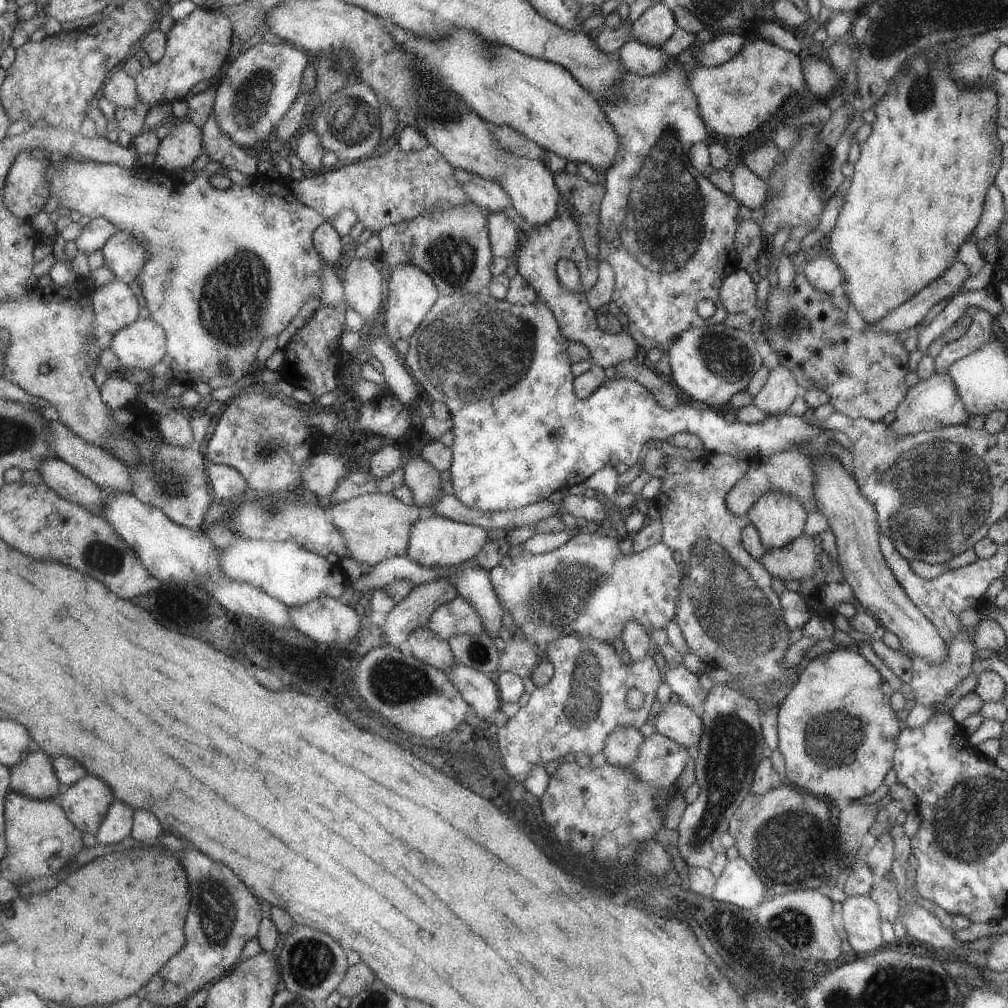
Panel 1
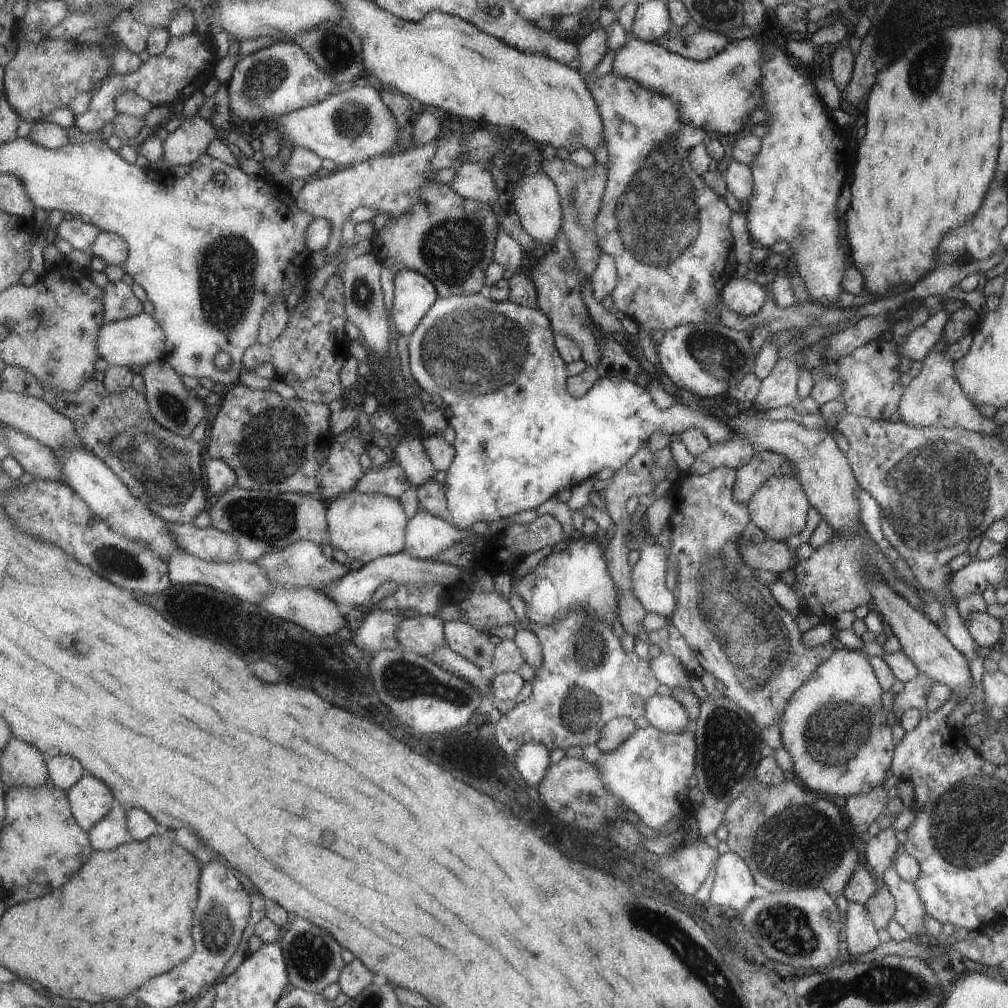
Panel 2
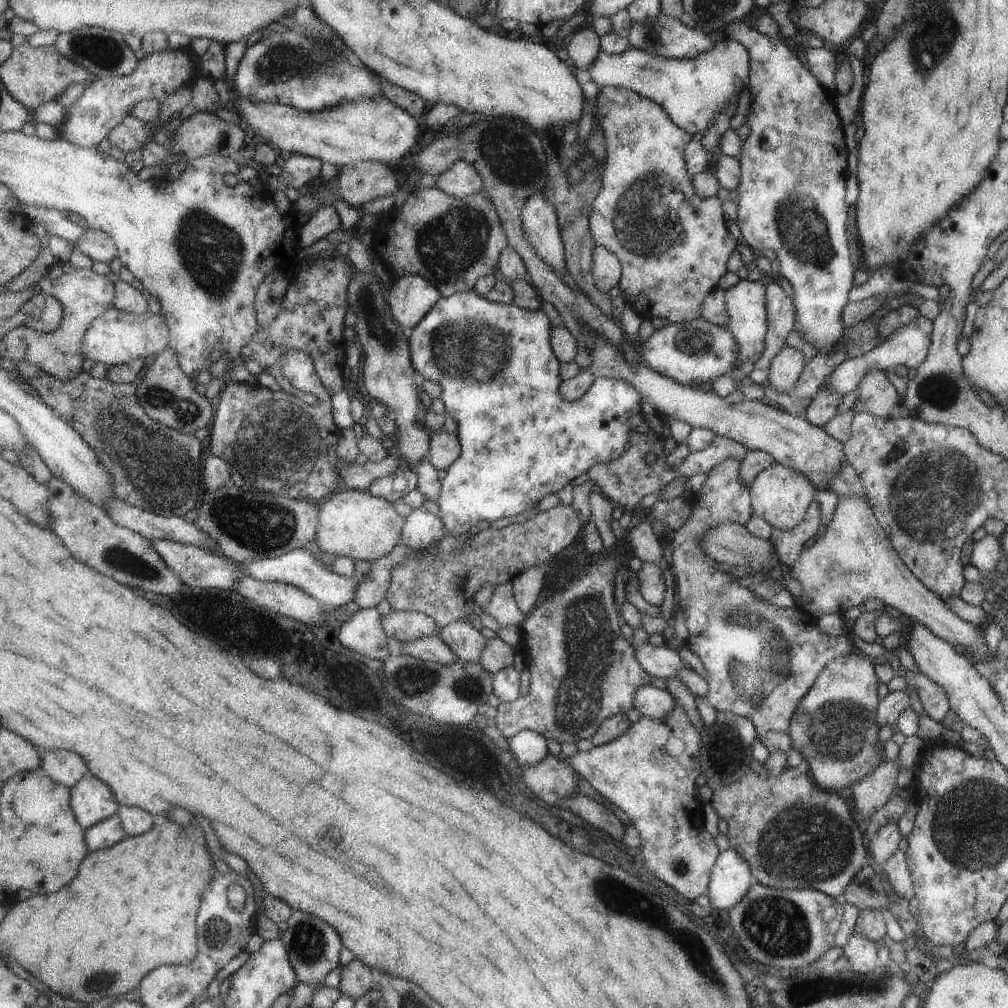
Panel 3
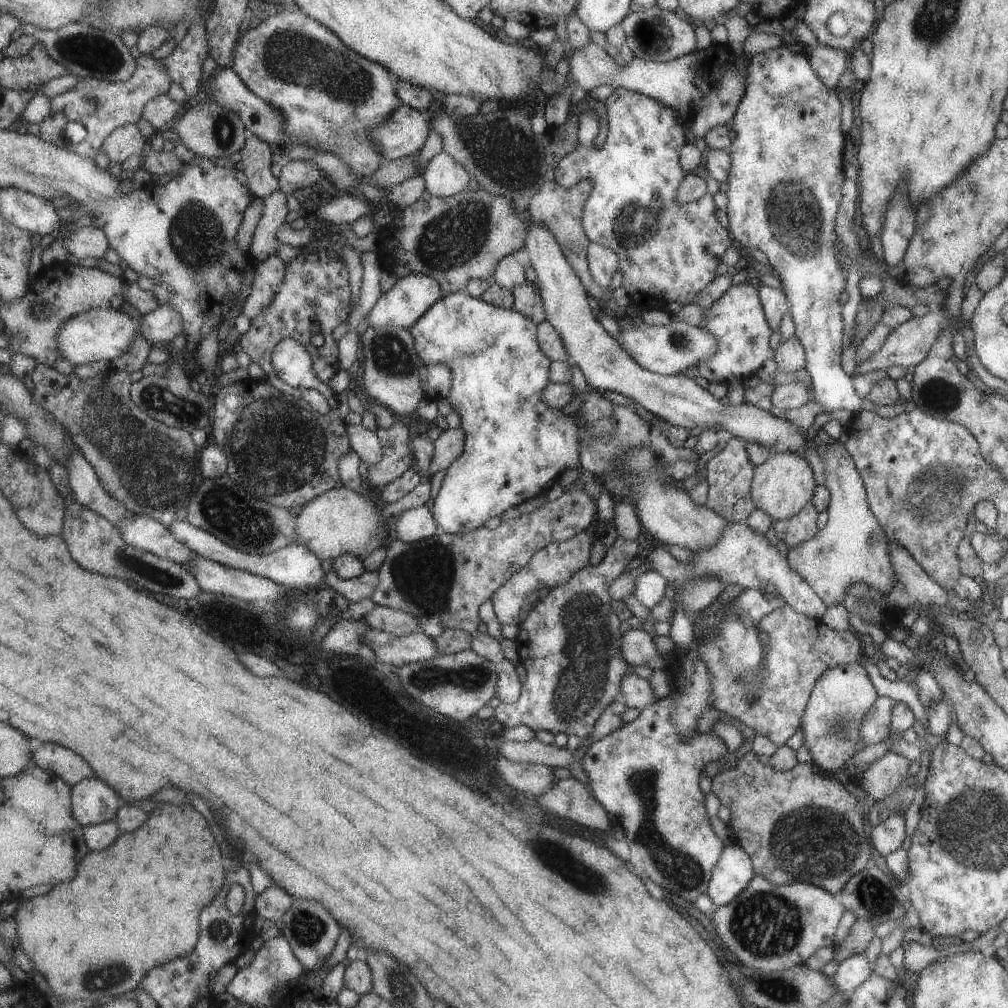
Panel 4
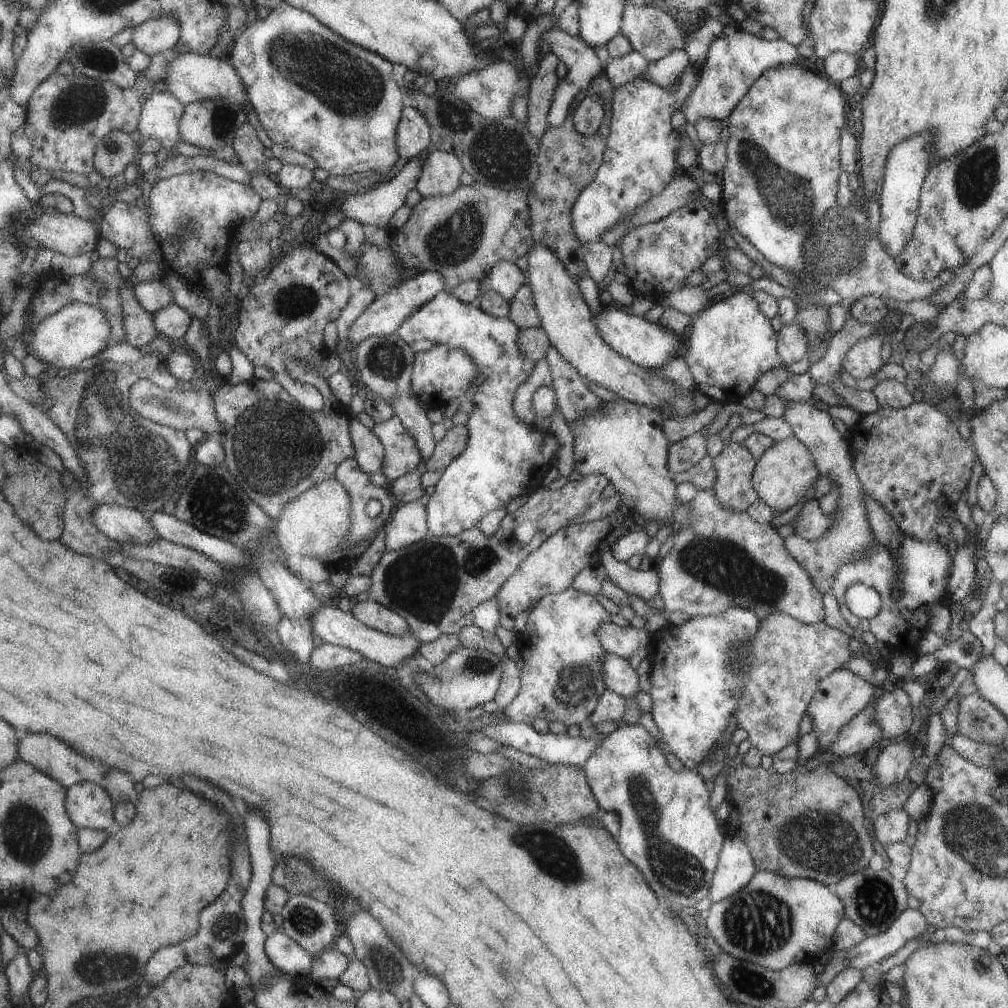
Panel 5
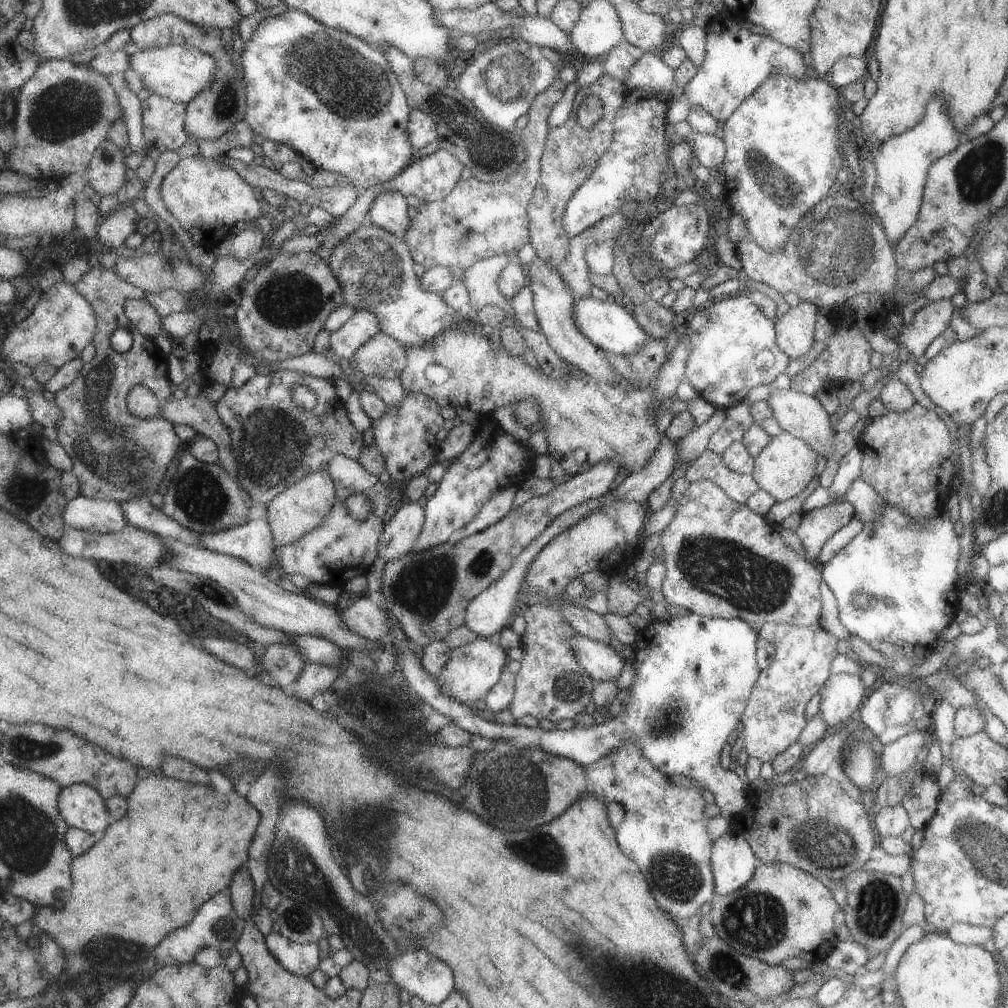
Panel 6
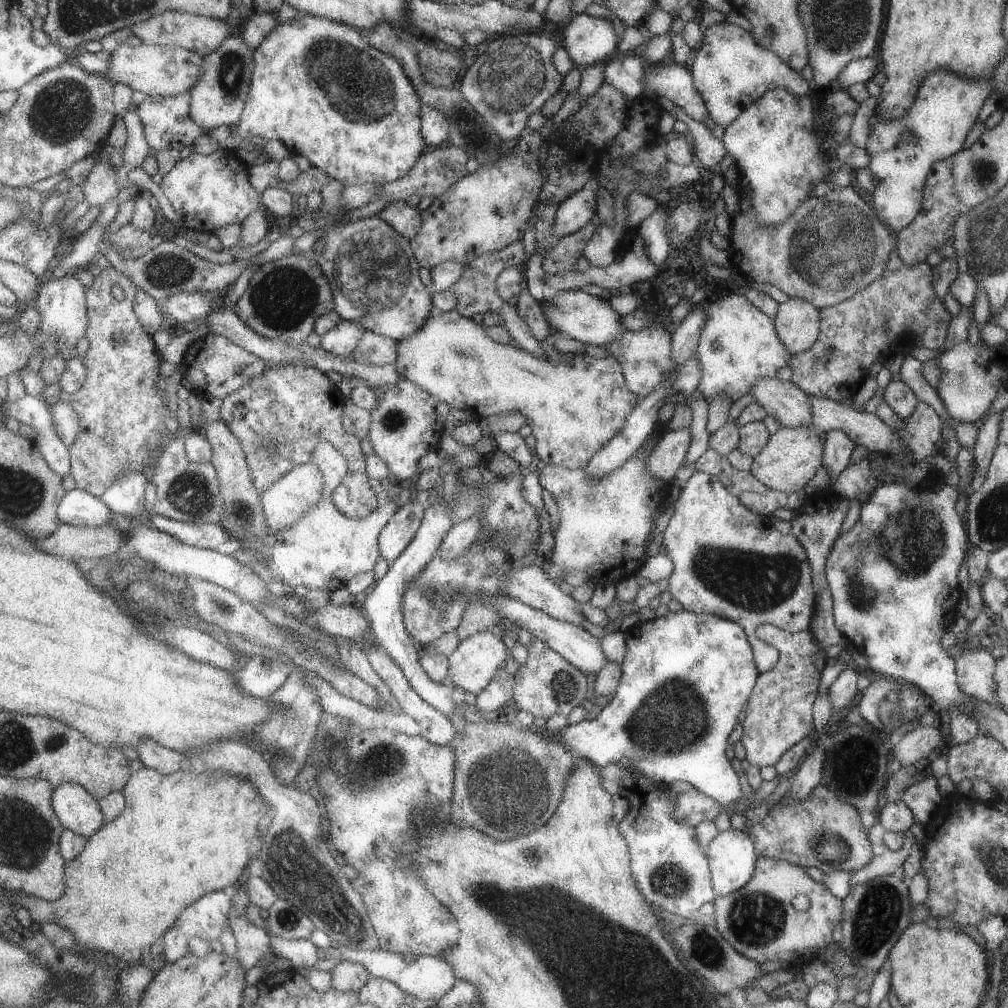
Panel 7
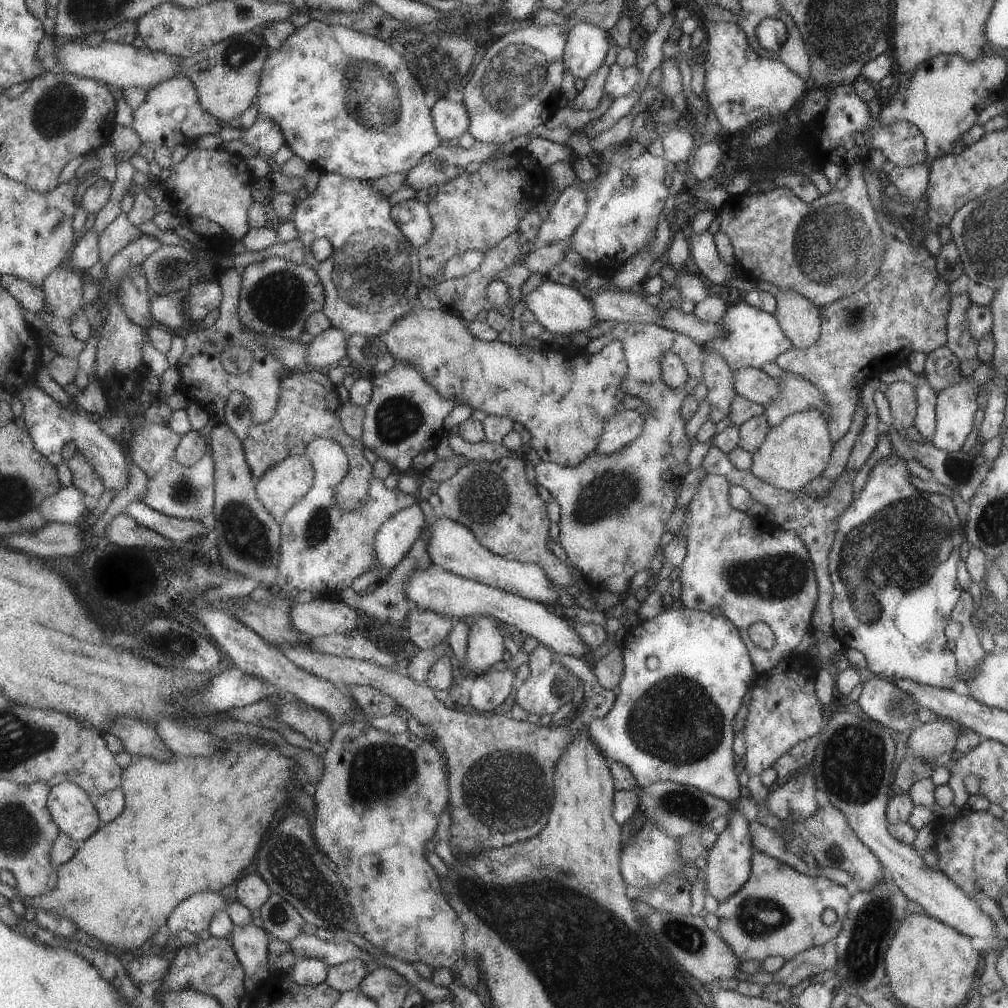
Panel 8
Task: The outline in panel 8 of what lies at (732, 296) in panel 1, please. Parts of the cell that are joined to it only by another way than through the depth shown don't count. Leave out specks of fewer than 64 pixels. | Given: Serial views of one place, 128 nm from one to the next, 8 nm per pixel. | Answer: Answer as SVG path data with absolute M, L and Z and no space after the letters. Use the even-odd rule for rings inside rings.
M738 299L738 301L729 305L727 312L716 322L719 326L725 326L727 336L717 338L717 340L709 340L702 347L705 352L715 350L730 370L746 367L761 369L763 364L774 362L777 356L791 348L790 341L778 326L777 320L772 314L747 306L742 300Z

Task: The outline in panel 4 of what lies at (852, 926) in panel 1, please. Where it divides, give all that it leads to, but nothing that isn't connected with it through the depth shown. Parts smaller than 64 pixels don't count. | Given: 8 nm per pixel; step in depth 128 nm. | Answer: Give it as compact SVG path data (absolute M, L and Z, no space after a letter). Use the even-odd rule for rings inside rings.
M861 953L845 958L838 964L832 978L833 987L841 994L850 994L861 982L872 975L873 966Z

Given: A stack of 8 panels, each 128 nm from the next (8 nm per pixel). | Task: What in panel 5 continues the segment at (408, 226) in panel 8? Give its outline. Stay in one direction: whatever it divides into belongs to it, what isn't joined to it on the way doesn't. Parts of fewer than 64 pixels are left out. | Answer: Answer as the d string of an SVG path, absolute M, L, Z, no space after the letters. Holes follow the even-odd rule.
M423 156L411 160L405 167L398 170L392 179L363 194L349 196L337 193L338 202L335 205L345 214L345 217L355 218L362 225L377 226L377 228L385 229L386 232L390 233L392 229L390 228L389 222L391 222L391 218L395 216L395 212L401 206L407 205L407 196L411 190L416 189L417 182L421 178L421 170L423 170L423 162L425 160L426 158L423 158Z

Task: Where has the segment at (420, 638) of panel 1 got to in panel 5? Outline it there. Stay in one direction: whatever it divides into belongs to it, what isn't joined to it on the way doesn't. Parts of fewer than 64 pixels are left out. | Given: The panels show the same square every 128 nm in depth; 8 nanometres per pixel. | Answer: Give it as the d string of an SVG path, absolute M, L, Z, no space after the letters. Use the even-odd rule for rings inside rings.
M376 601L357 602L350 613L361 624L391 636L403 636L411 631L409 622L403 616Z

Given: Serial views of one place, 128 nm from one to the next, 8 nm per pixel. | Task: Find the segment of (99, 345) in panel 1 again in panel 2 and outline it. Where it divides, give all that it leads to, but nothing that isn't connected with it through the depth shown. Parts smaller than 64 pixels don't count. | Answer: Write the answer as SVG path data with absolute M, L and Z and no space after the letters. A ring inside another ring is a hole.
M111 281L104 287L104 324L139 313L143 313L143 303L127 282Z

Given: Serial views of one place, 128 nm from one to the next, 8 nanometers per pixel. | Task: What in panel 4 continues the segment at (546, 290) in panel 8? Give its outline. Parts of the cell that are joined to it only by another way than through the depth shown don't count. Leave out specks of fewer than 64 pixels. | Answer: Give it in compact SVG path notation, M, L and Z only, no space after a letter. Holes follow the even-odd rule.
M671 321L666 326L648 326L627 324L617 334L615 339L620 348L644 370L659 375L683 374L689 367L695 367L700 361L705 361L716 348L716 341L707 331L697 325L689 325L682 321Z

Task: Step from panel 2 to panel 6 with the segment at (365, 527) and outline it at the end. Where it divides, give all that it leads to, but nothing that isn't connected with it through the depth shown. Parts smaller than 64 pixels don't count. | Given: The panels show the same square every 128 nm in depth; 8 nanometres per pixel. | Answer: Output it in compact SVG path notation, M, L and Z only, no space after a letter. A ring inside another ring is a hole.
M328 470L309 472L308 476L301 478L297 484L285 488L285 492L281 492L269 502L266 518L269 520L269 526L273 532L273 544L279 547L283 544L297 542L301 536L309 534L317 526L321 526L321 522L329 516L329 512L333 511L336 503L336 484L328 474Z

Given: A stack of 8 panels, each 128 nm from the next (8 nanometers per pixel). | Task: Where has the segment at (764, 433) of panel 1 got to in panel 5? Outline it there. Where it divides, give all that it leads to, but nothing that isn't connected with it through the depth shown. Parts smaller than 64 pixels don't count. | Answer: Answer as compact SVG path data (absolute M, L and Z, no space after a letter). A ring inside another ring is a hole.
M442 291L435 296L425 307L413 312L396 334L405 340L414 352L423 353L431 351L439 344L445 344L449 348L465 350L476 364L477 375L483 374L483 382L475 388L471 394L473 408L465 420L468 438L465 452L461 454L449 467L443 471L442 478L435 486L435 491L426 506L428 513L428 536L431 540L437 536L455 537L461 535L465 530L476 527L480 520L488 515L490 511L505 507L517 496L529 495L542 484L544 474L556 466L557 438L550 434L543 434L541 430L535 430L532 426L525 424L515 414L512 405L513 396L517 388L528 379L536 362L523 358L523 354L517 348L517 330L519 326L513 324L507 317L497 318L482 312L475 303L465 304L457 300L452 293Z

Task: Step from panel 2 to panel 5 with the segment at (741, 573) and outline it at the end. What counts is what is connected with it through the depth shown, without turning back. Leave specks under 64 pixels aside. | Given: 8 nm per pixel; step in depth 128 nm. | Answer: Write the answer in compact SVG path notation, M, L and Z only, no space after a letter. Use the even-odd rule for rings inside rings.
M728 442L723 450L713 457L715 484L711 486L719 504L733 511L745 511L757 494L752 490L750 478L756 461L743 444ZM771 612L765 620L761 620L755 636L751 636L751 640L745 644L745 650L749 652L741 652L741 660L747 660L749 666L743 676L745 682L741 686L737 708L733 710L733 719L747 733L746 739L751 743L751 747L757 748L757 752L762 756L772 757L785 746L796 743L801 734L801 721L819 680L831 674L833 670L842 668L854 655L849 652L847 646L849 637L826 626L822 621L801 624L781 612Z

